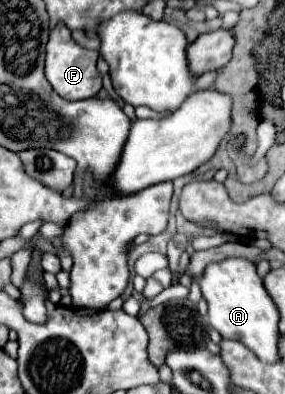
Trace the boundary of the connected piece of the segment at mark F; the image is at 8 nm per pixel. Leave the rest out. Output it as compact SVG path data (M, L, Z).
M57 24L51 28L47 42L47 58L45 58L45 76L51 82L53 90L65 100L81 100L93 98L101 90L101 76L95 68L99 54L97 50L85 50L71 38L71 30L65 24Z

